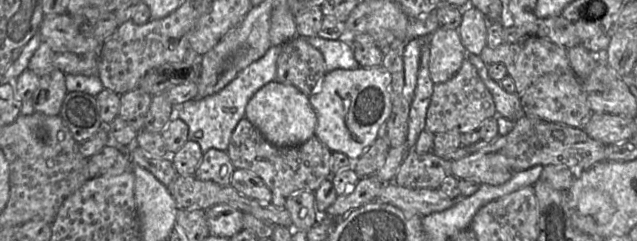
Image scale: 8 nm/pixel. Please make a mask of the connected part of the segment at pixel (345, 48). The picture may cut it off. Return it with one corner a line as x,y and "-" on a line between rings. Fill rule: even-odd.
350,36
329,40
322,37
309,37
307,41
324,56
327,72
336,69
356,69
360,65
354,57

